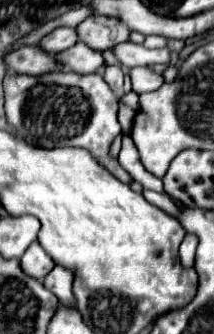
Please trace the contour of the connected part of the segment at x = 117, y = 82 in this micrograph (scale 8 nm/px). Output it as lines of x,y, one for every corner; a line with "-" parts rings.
107,66
105,74
103,74
105,82
111,86
111,90
121,98
123,96
123,70
119,66

